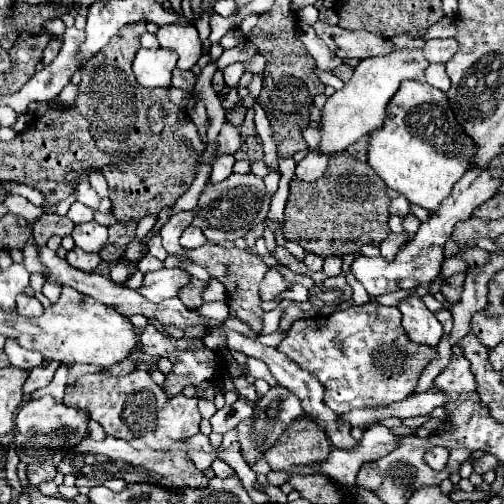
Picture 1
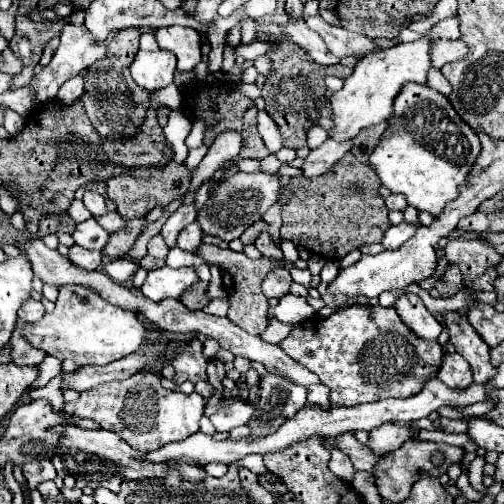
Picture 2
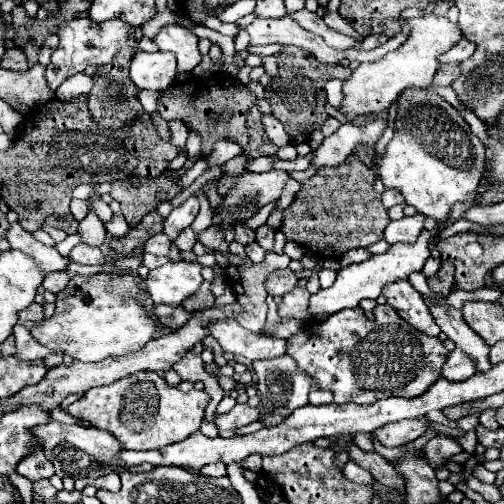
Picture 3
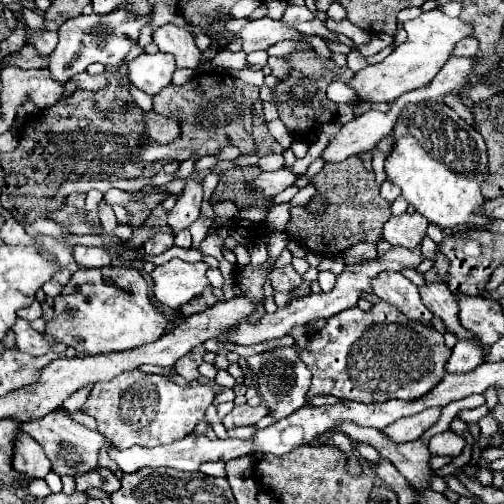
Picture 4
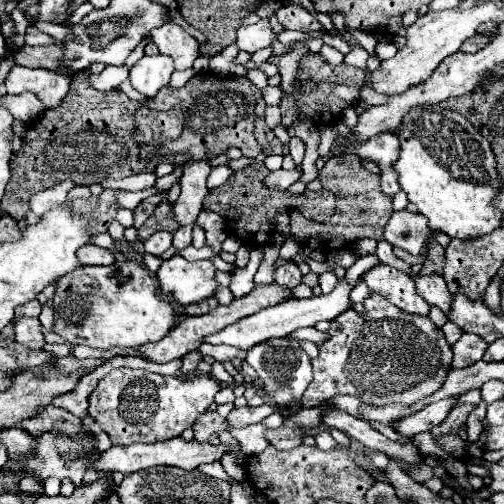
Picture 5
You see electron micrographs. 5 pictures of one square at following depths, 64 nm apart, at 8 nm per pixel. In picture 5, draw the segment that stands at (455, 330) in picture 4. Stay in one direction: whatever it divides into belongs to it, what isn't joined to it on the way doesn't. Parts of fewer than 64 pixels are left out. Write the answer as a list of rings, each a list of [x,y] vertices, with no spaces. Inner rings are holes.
[[[432,274],[432,276],[416,276],[414,282],[416,282],[416,292],[430,306],[438,306],[448,316],[448,308],[452,308],[452,294],[448,292],[444,278],[440,278],[438,274]]]

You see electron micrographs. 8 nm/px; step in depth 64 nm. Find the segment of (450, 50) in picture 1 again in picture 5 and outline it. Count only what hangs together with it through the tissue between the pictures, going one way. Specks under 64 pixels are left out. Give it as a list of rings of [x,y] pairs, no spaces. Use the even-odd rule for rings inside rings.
[[[472,36],[472,38],[468,38],[462,46],[460,46],[460,52],[476,52],[476,50],[482,50],[486,44],[490,42],[490,36]]]

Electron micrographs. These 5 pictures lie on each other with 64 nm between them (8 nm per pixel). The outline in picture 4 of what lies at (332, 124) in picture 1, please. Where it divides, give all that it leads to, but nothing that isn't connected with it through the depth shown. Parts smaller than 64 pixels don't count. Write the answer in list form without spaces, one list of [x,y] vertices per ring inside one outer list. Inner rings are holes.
[[[432,10],[432,12],[424,12],[422,16],[414,20],[406,20],[404,30],[408,32],[408,38],[404,44],[396,46],[396,50],[388,58],[384,58],[380,64],[366,66],[358,70],[356,76],[352,78],[350,86],[356,92],[356,104],[358,102],[392,104],[404,92],[428,86],[432,78],[436,76],[436,72],[440,70],[440,66],[450,58],[456,42],[470,36],[472,26],[462,22],[460,18],[450,18],[440,10]]]

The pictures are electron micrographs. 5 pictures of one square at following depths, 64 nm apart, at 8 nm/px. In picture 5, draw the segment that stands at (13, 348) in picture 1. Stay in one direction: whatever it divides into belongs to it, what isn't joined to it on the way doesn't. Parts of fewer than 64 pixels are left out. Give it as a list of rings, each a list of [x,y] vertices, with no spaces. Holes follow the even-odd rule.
[[[16,318],[14,320],[16,330],[16,342],[24,344],[28,350],[42,350],[44,348],[44,336],[42,336],[42,324],[38,318]]]

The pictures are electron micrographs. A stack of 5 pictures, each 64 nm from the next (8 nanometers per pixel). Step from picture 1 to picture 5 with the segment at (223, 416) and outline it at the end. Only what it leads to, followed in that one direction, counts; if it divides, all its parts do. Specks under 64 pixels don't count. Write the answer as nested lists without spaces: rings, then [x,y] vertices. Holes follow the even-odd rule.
[[[262,404],[258,408],[250,408],[250,406],[242,406],[242,408],[234,408],[226,422],[230,428],[234,426],[248,426],[248,424],[256,424],[256,422],[262,422],[266,416],[270,416],[274,412],[274,406],[270,404]]]

